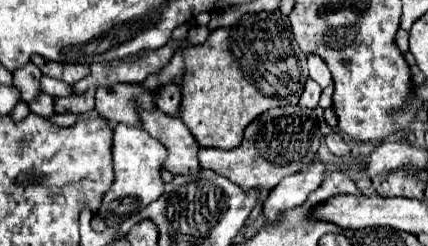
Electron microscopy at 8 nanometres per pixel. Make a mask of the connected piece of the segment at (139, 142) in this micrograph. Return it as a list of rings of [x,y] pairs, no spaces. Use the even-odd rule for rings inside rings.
[[[117,124],[113,130],[113,168],[115,168],[115,180],[111,188],[105,192],[101,206],[97,210],[97,216],[105,220],[105,224],[117,226],[121,220],[133,216],[139,208],[145,208],[153,200],[157,200],[163,192],[163,180],[159,176],[161,164],[165,160],[167,152],[165,146],[155,140],[151,134],[147,134],[141,126],[125,126]]]

